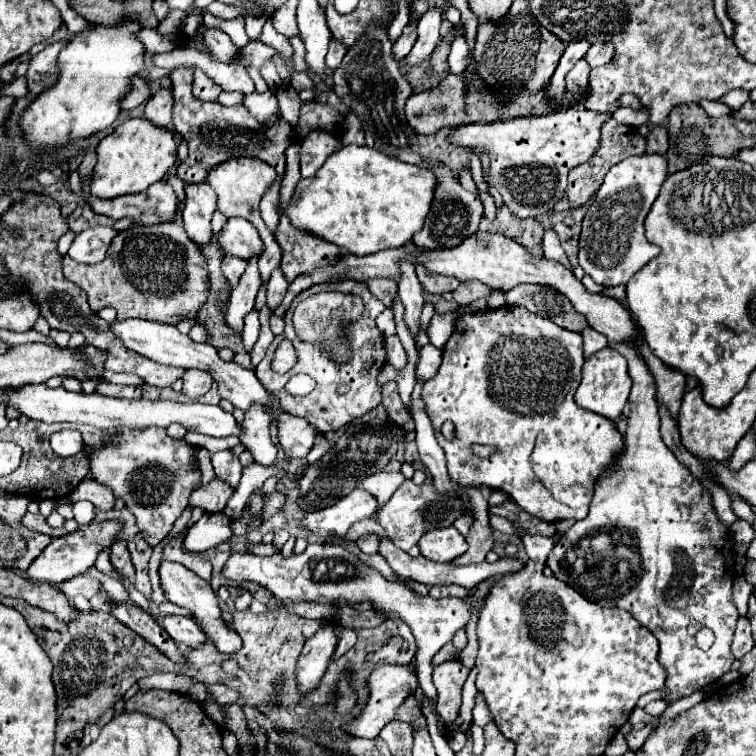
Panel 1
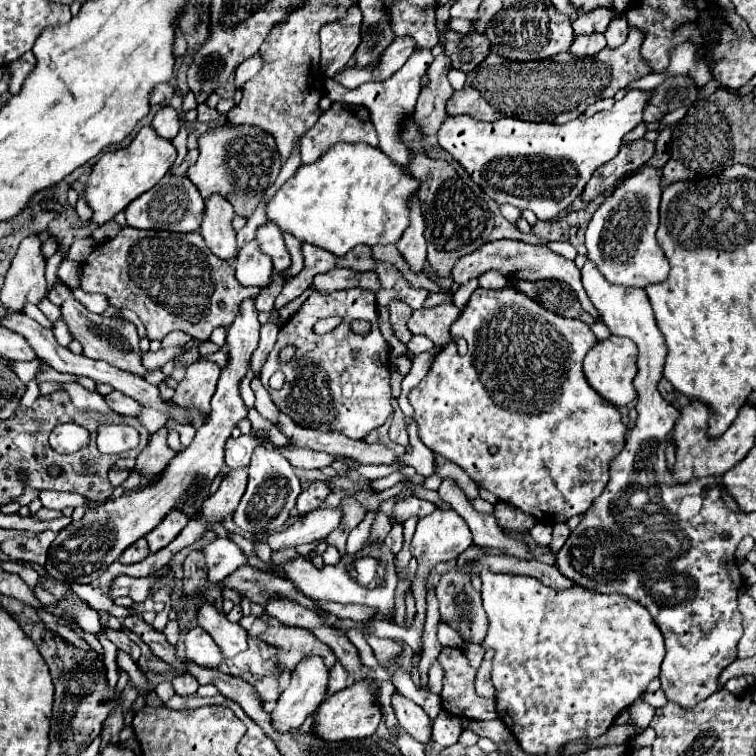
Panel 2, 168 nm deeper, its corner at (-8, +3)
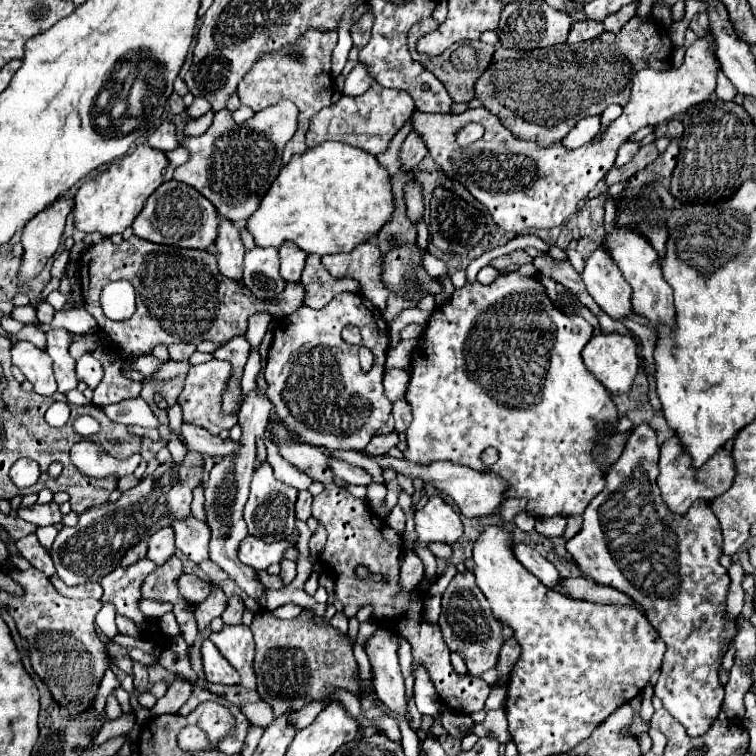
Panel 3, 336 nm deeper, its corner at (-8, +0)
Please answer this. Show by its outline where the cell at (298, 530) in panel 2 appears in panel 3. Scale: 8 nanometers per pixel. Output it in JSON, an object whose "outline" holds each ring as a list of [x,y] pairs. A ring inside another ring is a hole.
{"outline":[[[246,535],[238,547],[238,559],[246,563],[248,567],[254,567],[256,571],[266,569],[272,563],[282,561],[282,553],[290,547],[290,541],[278,541],[278,543],[262,543],[262,539],[256,539],[252,535]]]}

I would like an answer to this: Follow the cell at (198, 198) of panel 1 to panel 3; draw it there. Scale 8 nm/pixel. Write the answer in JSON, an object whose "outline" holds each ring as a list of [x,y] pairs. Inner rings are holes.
{"outline":[[[222,219],[216,239],[218,251],[218,267],[222,275],[234,281],[242,281],[242,263],[244,263],[244,245],[240,239],[240,231],[234,227],[232,221]]]}

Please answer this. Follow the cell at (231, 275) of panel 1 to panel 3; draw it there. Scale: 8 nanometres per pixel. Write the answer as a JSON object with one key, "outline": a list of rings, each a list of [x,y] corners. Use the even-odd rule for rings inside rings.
{"outline":[[[254,247],[244,257],[244,287],[248,287],[258,299],[270,301],[286,289],[286,281],[278,271],[276,247]]]}

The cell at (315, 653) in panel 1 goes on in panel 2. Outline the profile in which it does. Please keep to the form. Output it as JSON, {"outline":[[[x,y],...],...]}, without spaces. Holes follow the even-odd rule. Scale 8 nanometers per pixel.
{"outline":[[[306,656],[296,670],[288,688],[280,694],[278,706],[272,710],[274,728],[280,732],[296,730],[306,716],[322,704],[328,688],[328,668],[322,656]]]}

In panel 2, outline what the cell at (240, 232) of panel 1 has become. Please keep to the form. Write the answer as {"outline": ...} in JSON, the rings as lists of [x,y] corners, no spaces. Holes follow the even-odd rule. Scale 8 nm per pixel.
{"outline":[[[262,224],[256,230],[256,240],[258,246],[262,248],[262,252],[266,252],[272,258],[272,264],[276,270],[288,270],[290,268],[290,256],[284,248],[284,240],[282,240],[282,232],[276,224]]]}

